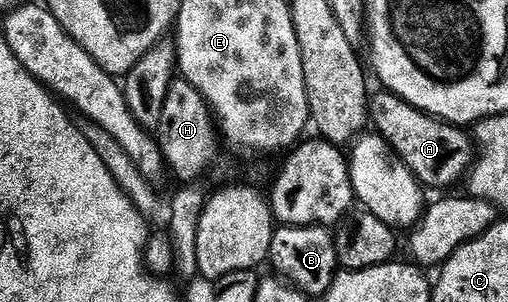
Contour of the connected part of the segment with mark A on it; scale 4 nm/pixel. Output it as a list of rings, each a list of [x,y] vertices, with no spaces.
[[[388,91],[374,92],[369,102],[372,128],[385,140],[392,152],[404,161],[410,174],[422,186],[445,189],[464,178],[475,164],[475,141],[460,125],[450,125],[440,117],[432,117]]]

